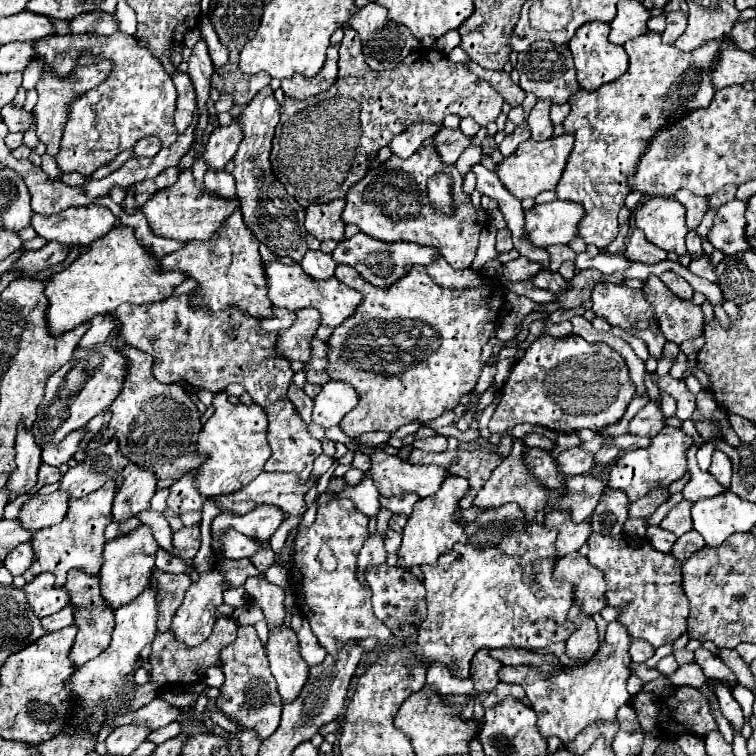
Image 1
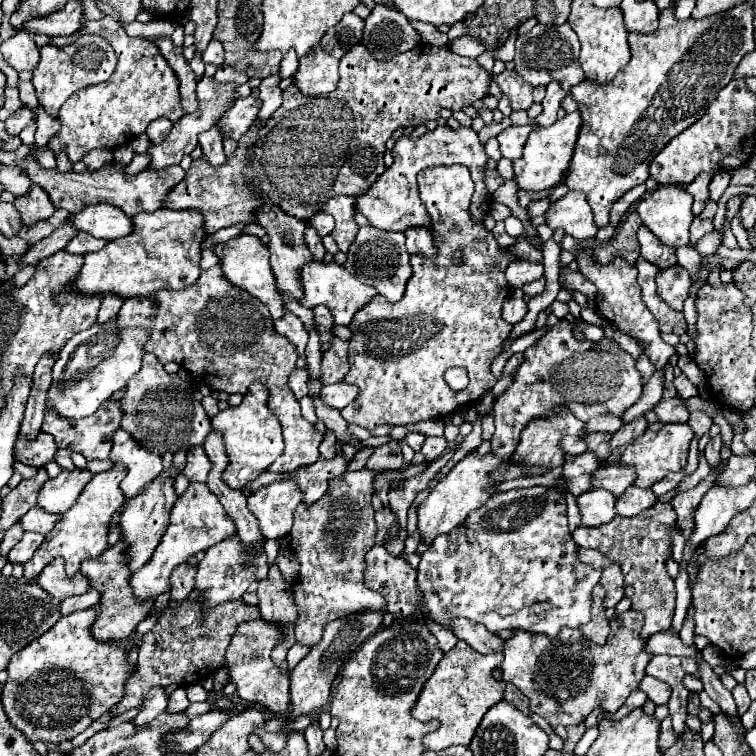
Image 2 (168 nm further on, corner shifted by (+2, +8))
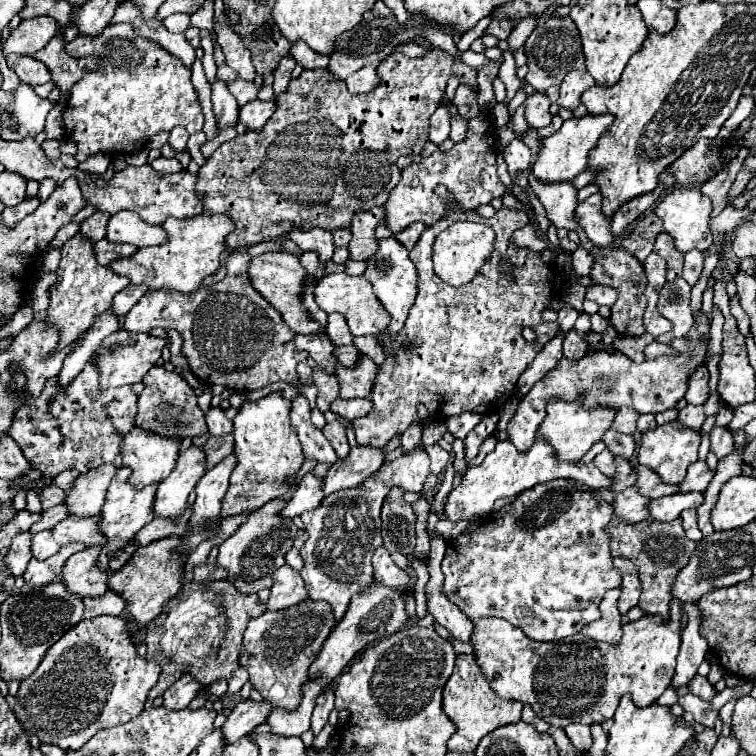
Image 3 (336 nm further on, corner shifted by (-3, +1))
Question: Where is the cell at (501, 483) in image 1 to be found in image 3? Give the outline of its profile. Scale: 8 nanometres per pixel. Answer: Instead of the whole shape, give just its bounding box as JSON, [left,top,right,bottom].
[537,399,615,463]

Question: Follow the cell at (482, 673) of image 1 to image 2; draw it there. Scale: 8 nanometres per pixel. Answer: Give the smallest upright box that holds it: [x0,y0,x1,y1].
[412,640,506,750]

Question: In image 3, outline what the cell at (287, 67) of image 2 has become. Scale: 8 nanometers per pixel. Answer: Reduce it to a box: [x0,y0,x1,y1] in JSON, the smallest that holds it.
[291,41,329,69]

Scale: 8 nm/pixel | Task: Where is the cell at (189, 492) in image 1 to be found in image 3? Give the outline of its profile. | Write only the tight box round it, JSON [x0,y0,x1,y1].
[205,435,233,471]

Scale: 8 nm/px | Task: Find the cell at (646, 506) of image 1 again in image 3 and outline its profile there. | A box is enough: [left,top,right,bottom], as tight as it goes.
[677,461,713,493]

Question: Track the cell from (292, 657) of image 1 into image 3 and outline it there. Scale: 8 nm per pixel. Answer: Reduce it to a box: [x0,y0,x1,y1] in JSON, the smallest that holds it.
[267,565,307,609]

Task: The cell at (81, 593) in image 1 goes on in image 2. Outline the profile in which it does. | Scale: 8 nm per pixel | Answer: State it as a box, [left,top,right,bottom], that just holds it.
[80,542,154,642]

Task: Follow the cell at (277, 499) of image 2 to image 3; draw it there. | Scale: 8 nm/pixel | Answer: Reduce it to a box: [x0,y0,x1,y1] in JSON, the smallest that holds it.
[281,473,323,519]

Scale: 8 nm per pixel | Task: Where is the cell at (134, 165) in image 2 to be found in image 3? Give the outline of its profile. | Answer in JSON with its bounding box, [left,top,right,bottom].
[151,157,181,173]

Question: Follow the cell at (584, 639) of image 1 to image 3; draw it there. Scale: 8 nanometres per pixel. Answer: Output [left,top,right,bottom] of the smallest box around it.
[581,589,623,643]

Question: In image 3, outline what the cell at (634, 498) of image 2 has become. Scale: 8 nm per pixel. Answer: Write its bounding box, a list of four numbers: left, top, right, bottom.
[649,493,703,521]

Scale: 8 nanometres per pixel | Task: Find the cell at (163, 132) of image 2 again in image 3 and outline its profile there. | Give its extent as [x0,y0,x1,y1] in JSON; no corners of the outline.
[169,127,189,151]

